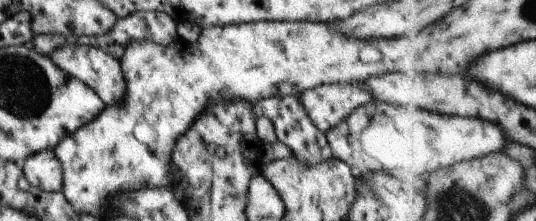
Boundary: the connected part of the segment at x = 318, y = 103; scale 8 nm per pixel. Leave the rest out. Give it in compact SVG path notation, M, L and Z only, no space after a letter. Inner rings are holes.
M360 83L317 86L312 90L306 90L306 92L299 94L300 104L306 110L306 114L310 116L310 120L322 132L326 133L339 122L342 122L349 114L352 114L354 110L358 110L360 106L374 102L374 98L370 98L368 92L362 90L360 86L362 86Z

